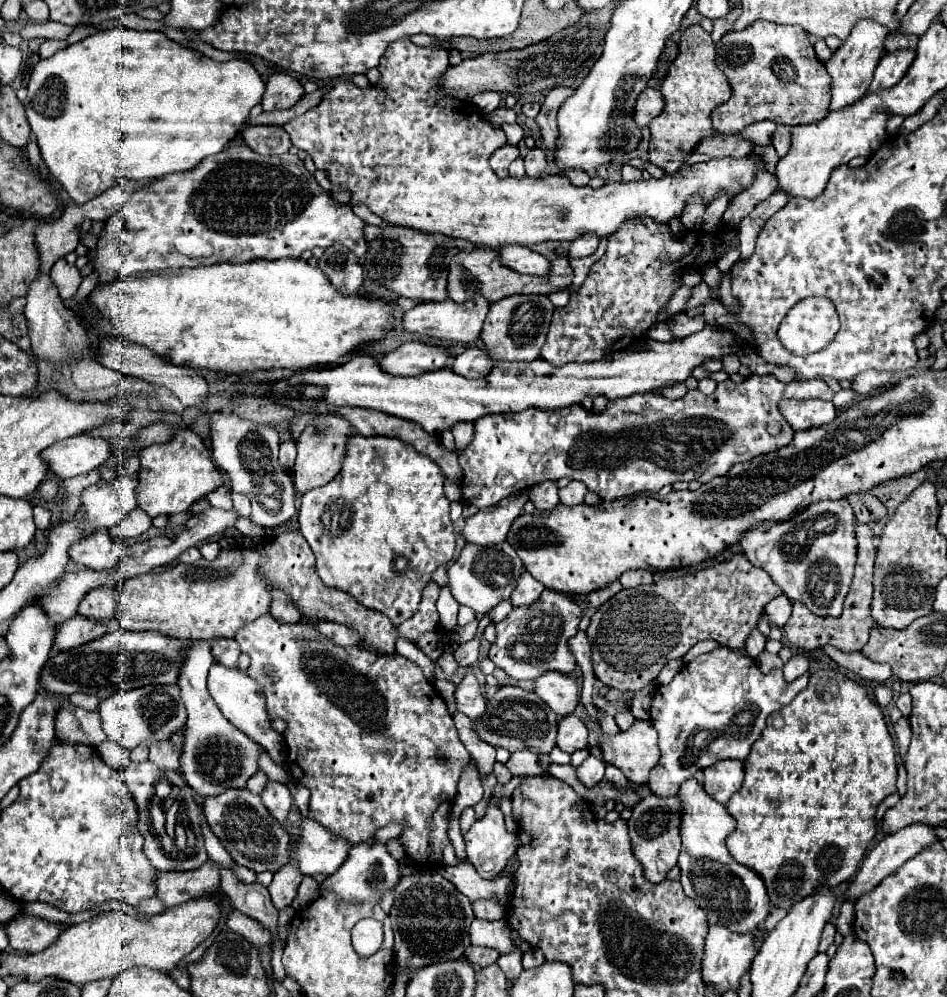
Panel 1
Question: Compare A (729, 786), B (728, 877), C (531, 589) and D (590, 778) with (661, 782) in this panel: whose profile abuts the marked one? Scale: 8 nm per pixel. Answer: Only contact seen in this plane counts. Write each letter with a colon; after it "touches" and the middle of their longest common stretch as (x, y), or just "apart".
A: touches (723, 759)
B: touches (683, 782)
C: apart
D: apart

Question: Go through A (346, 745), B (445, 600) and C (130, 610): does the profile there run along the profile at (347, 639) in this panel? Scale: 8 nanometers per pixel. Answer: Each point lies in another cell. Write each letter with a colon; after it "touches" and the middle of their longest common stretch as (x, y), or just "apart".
A: touches (330, 639)
B: apart
C: touches (347, 627)

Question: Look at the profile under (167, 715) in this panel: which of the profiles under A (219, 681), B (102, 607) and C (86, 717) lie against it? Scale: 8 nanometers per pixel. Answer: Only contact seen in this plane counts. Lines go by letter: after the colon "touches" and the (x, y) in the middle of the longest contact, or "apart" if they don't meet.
A: apart
B: apart
C: touches (101, 723)

